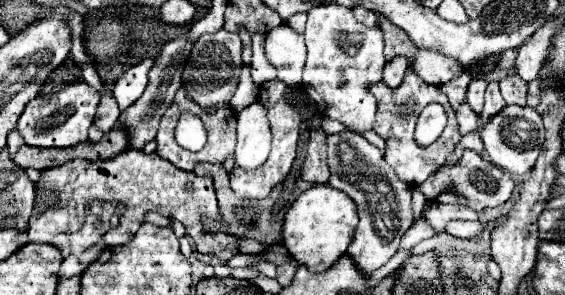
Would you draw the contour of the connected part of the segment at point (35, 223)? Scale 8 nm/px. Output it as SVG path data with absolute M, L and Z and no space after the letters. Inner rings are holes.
M128 150L116 156L116 160L96 162L88 164L86 160L72 160L64 166L54 166L40 172L40 180L36 182L36 202L34 212L28 222L28 240L30 242L44 242L52 244L54 236L58 234L74 234L82 228L86 212L90 210L90 202L102 200L102 202L122 202L126 206L126 212L120 218L118 228L108 230L106 240L108 246L120 246L128 244L128 240L138 232L140 224L144 222L144 214L154 210L162 216L176 218L186 226L186 232L198 240L200 252L220 252L222 248L236 252L234 240L226 240L226 232L212 236L202 228L200 216L218 216L218 202L212 188L210 178L200 178L194 172L186 172L170 164L168 160L160 158L156 152L146 154L142 150ZM46 194L58 194L56 204L50 204L48 210L38 212L42 204L42 196Z

